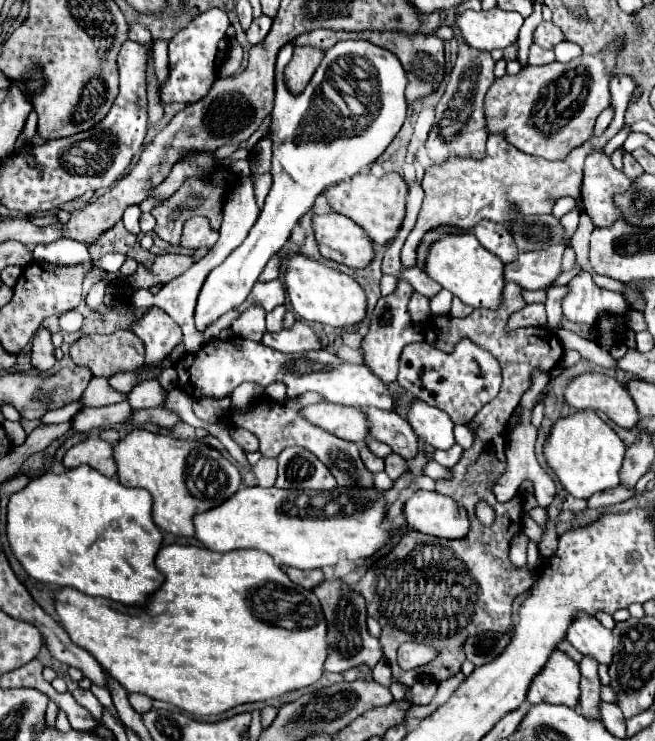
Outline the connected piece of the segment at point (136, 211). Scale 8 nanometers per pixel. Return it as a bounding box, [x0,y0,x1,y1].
[123,205,141,235]

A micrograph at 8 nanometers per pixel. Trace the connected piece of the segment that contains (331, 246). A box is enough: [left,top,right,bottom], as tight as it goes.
[313,215,373,267]

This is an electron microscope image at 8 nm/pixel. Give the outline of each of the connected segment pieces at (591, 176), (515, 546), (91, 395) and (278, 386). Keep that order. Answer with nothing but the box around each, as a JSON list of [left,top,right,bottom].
[[581,151,631,227],[509,533,529,567],[83,377,127,407],[264,383,286,401]]

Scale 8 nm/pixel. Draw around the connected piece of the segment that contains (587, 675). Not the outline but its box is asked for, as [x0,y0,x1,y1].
[579,657,599,719]

